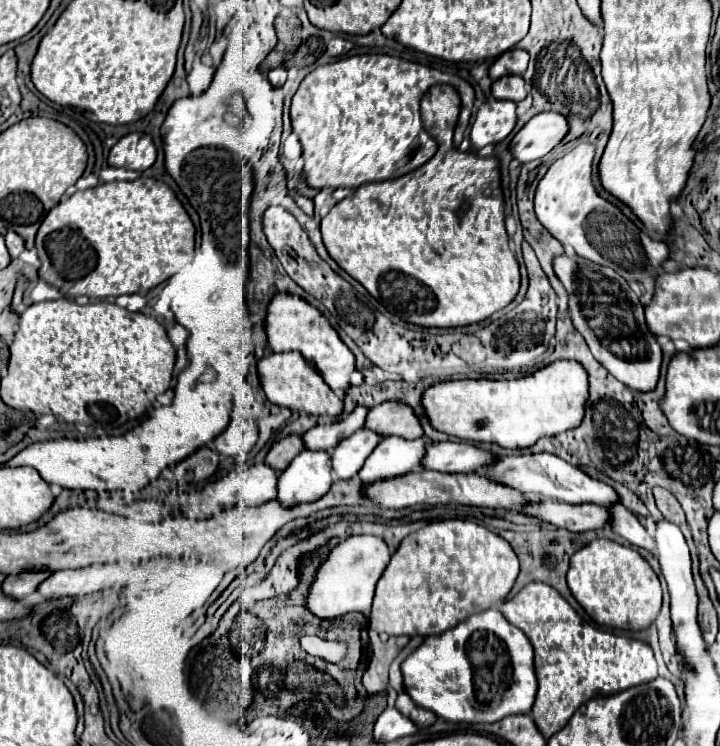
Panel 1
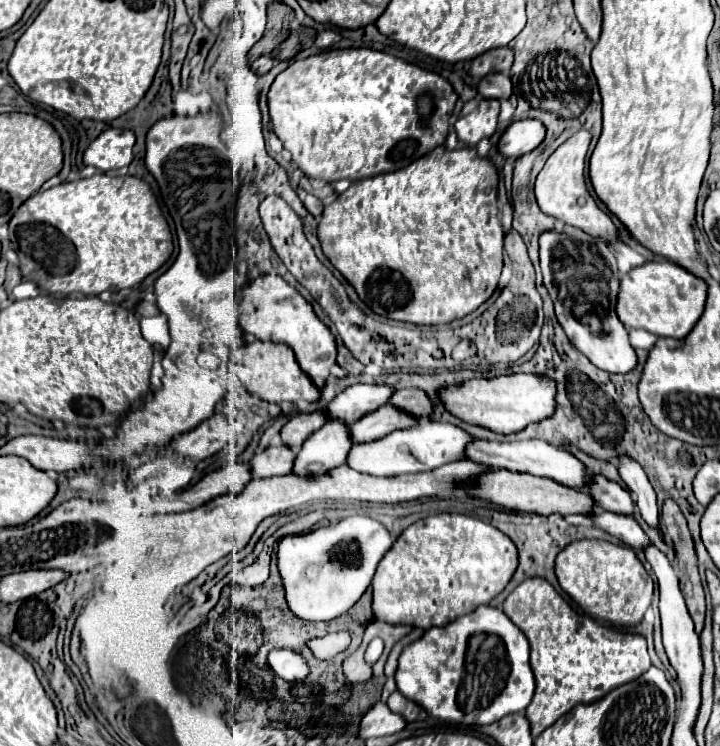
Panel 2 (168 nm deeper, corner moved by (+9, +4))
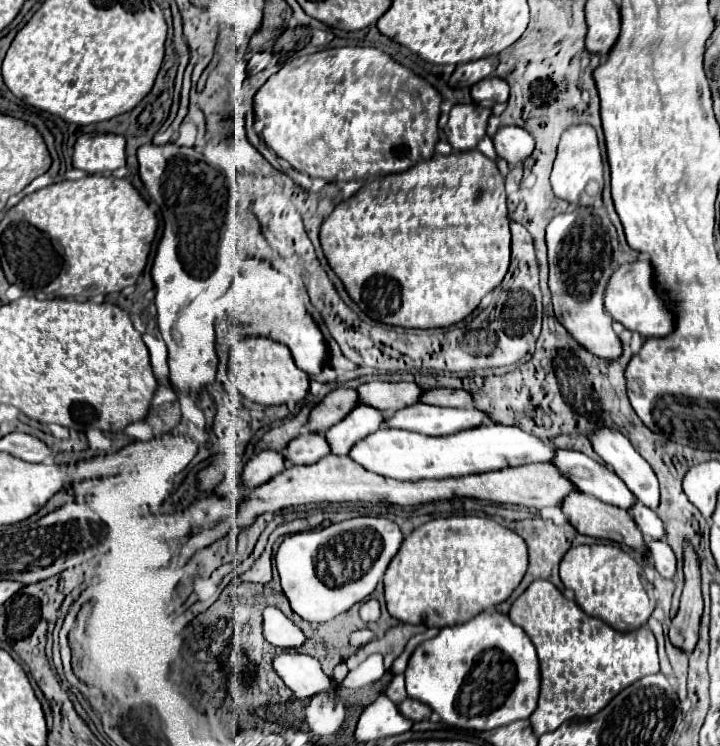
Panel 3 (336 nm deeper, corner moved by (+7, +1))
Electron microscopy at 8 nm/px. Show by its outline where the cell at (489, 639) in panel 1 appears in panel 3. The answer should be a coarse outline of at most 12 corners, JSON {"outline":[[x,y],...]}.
{"outline":[[501,612],[441,628],[409,698],[493,730],[537,708],[533,642]]}

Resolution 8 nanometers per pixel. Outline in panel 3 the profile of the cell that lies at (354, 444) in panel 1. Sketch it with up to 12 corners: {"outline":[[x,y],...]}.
{"outline":[[411,404],[387,428],[447,436],[479,426],[477,408]]}

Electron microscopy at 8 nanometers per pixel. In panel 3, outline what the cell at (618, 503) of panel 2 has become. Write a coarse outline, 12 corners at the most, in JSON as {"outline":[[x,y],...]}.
{"outline":[[643,506],[629,508],[631,518],[647,540],[665,536],[659,516]]}

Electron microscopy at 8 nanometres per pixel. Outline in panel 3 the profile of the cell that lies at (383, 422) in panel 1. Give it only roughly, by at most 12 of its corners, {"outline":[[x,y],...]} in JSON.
{"outline":[[429,388],[419,398],[423,404],[467,408],[465,390]]}

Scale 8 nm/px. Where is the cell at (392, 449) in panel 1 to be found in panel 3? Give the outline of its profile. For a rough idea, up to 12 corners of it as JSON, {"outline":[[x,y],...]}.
{"outline":[[517,426],[455,436],[381,428],[349,456],[395,478],[449,478],[549,462]]}

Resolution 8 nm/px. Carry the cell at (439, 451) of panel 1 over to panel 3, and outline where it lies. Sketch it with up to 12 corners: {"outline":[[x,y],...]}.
{"outline":[[559,448],[551,464],[581,492],[627,510],[637,498],[607,466]]}

